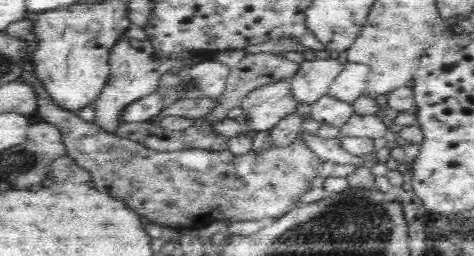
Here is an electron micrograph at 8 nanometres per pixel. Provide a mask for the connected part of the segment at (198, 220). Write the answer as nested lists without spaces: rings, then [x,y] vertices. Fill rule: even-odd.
[[[22,16],[22,21],[30,23],[30,33],[24,38],[24,44],[20,48],[20,80],[32,87],[32,94],[36,97],[36,114],[53,127],[56,127],[62,135],[67,156],[78,166],[91,172],[91,181],[95,189],[106,193],[112,199],[126,204],[136,213],[142,213],[150,221],[159,220],[160,214],[168,214],[166,206],[170,210],[170,226],[180,225],[184,228],[206,226],[215,220],[230,219],[232,221],[260,219],[266,222],[273,218],[285,215],[289,207],[296,203],[296,198],[307,192],[309,181],[318,176],[318,157],[302,141],[294,141],[287,147],[270,147],[265,153],[256,154],[250,151],[242,156],[232,155],[230,151],[208,152],[204,150],[183,150],[178,152],[154,152],[136,142],[121,139],[104,133],[94,123],[82,120],[78,115],[60,110],[46,87],[36,74],[33,56],[35,48],[39,46],[39,35],[35,32],[35,21],[30,16]]]

